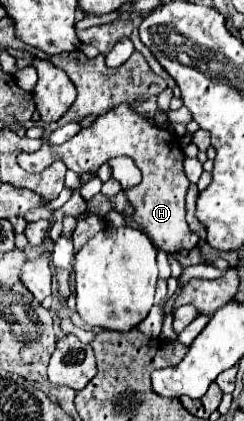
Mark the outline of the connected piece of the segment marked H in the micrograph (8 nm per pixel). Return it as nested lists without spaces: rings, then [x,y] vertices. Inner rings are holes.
[[[129,104],[117,106],[109,110],[109,114],[99,116],[95,126],[81,130],[63,146],[47,146],[43,144],[35,152],[23,152],[17,156],[17,164],[27,172],[43,172],[55,160],[63,160],[65,166],[77,174],[95,172],[103,162],[129,156],[135,166],[141,170],[141,182],[129,190],[125,190],[129,202],[135,206],[135,218],[131,218],[137,226],[141,226],[153,244],[163,252],[179,252],[193,250],[199,242],[199,236],[189,230],[185,222],[185,194],[189,188],[189,180],[183,172],[183,148],[179,138],[167,130],[151,124],[147,118],[139,116],[137,110]]]

